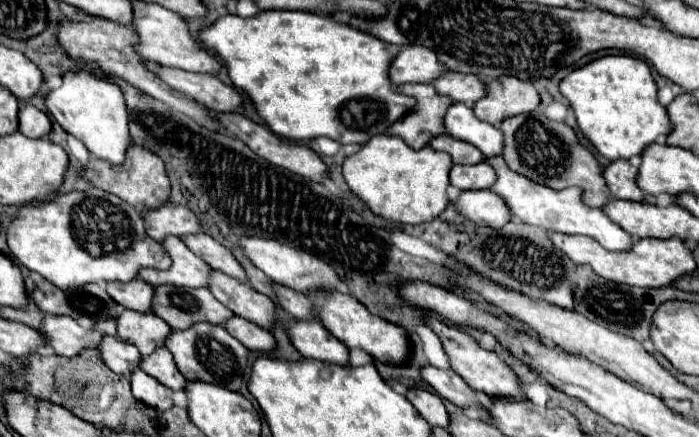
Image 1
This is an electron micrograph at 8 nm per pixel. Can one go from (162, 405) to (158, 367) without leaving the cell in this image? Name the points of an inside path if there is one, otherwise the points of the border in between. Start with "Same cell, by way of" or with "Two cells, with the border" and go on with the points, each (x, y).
Two cells, with the border (139, 367), (174, 392)

